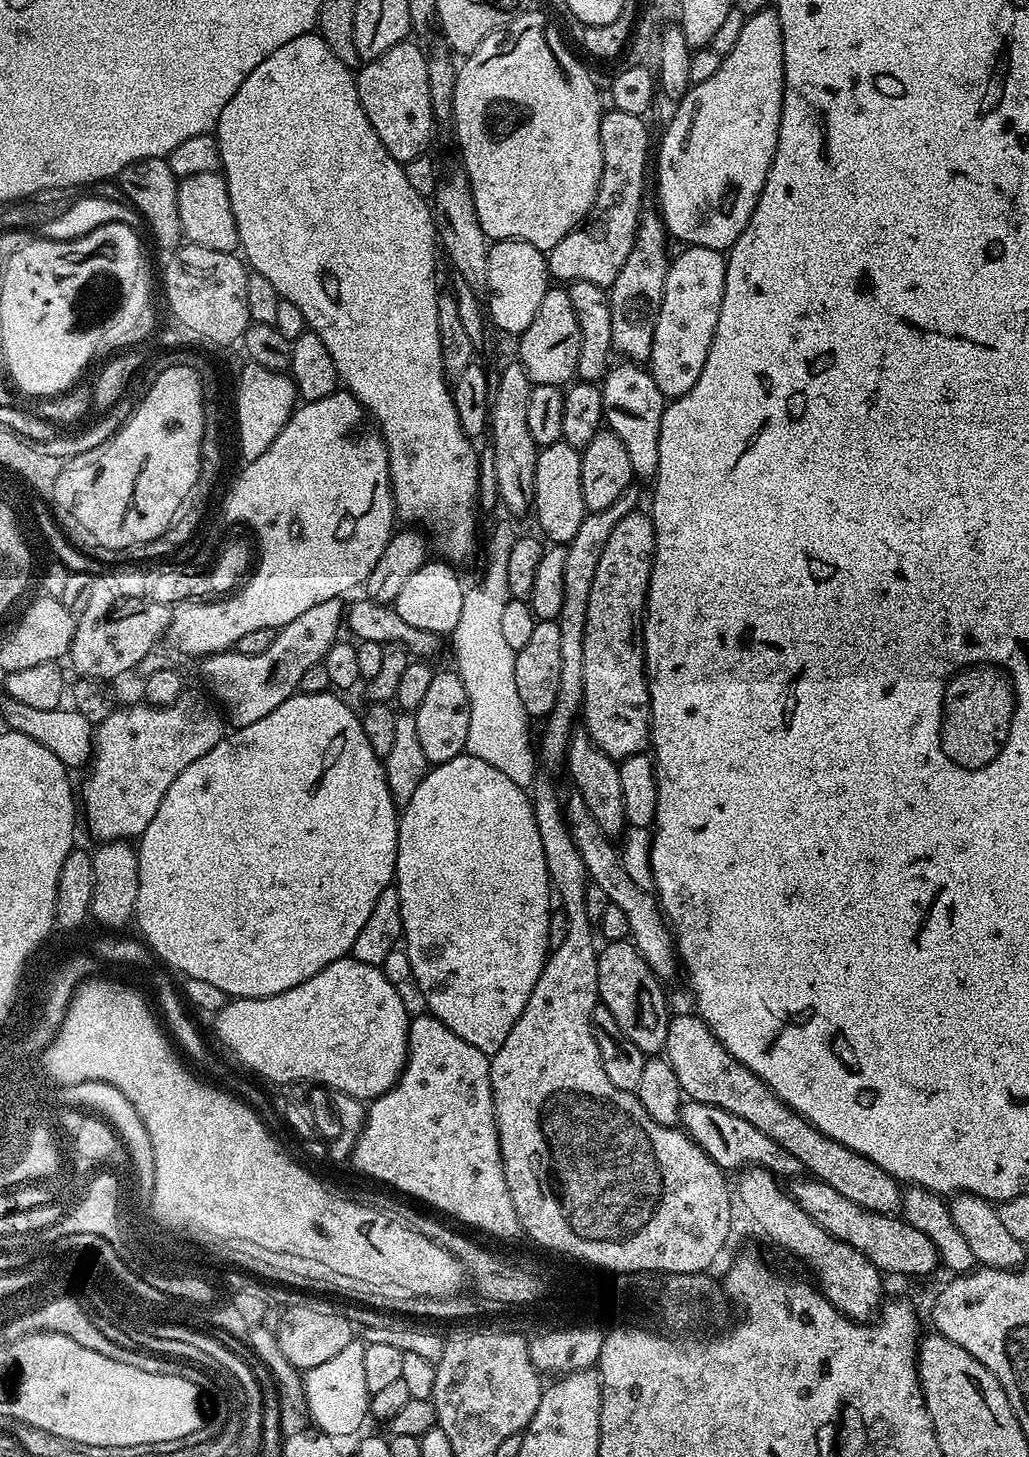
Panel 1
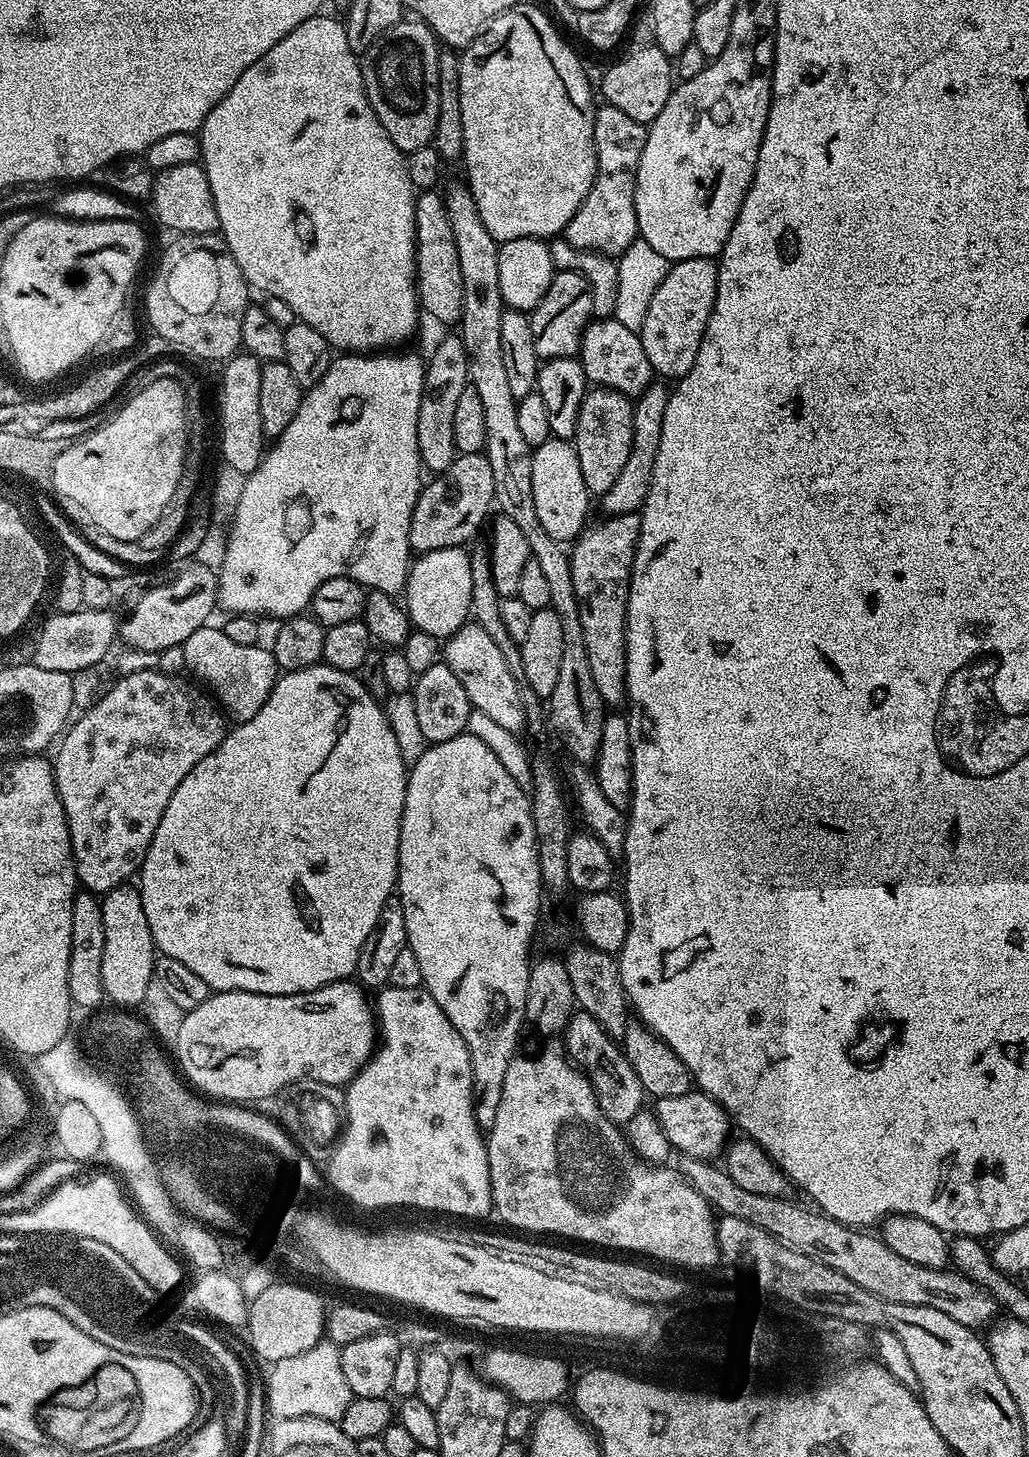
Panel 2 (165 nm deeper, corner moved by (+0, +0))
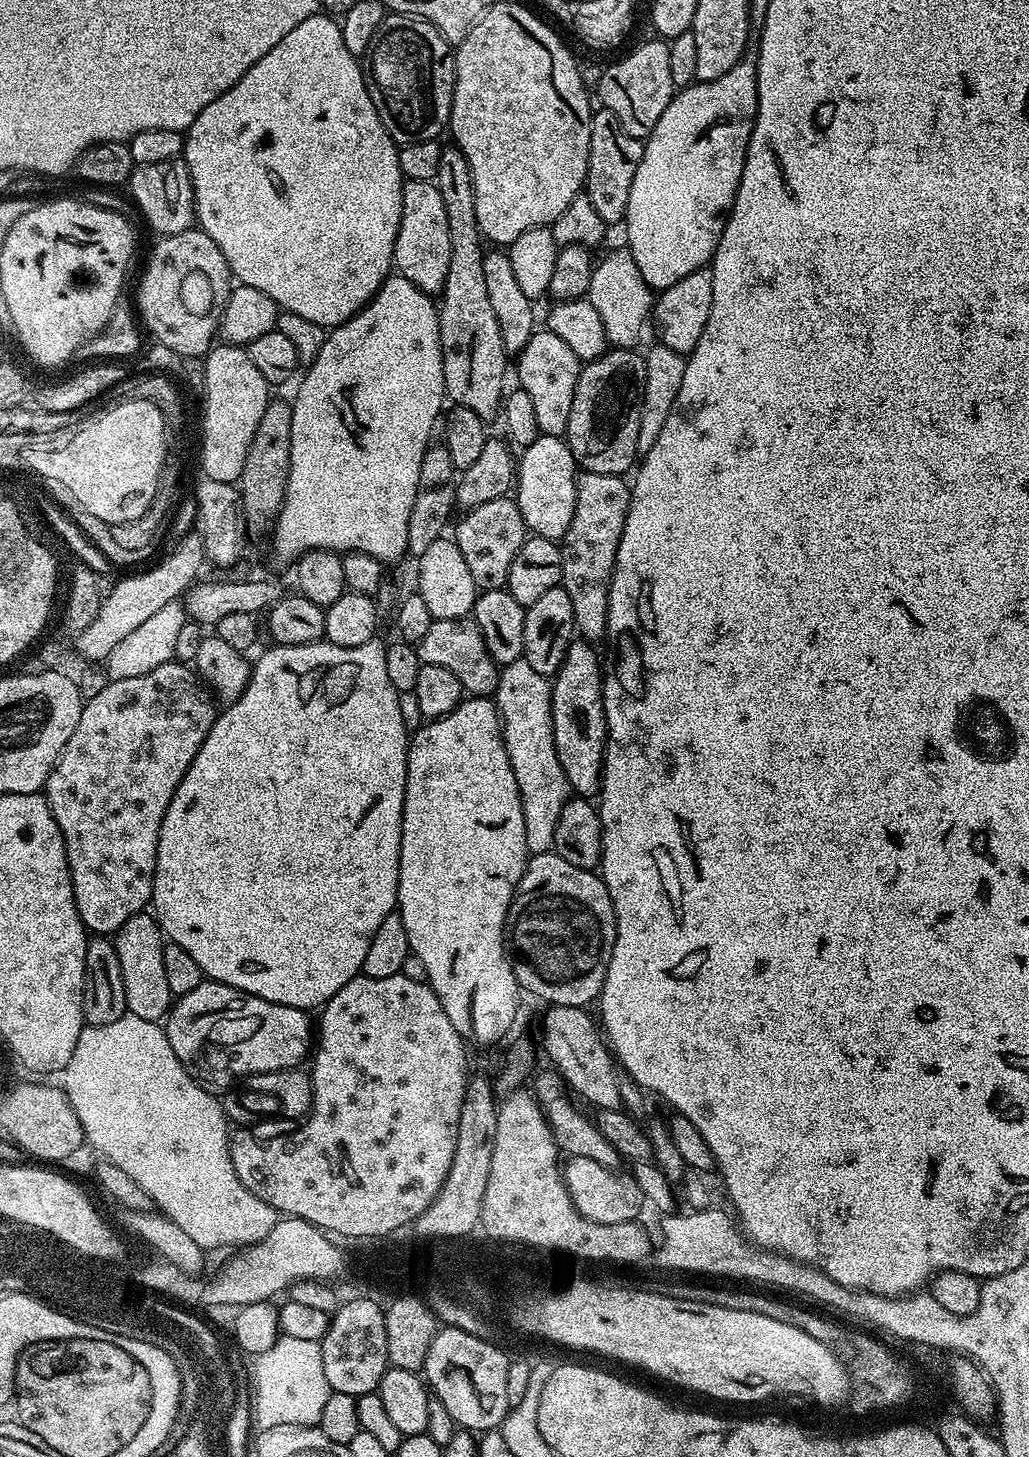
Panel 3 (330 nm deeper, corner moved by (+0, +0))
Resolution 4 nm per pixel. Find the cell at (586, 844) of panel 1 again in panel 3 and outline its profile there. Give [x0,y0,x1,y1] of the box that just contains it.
[415,618,501,697]

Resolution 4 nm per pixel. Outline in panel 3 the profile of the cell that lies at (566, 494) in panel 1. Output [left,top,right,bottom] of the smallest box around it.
[514,434,578,541]

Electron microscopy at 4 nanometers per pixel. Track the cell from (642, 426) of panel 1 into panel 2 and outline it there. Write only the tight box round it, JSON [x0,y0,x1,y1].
[578,318,654,398]

